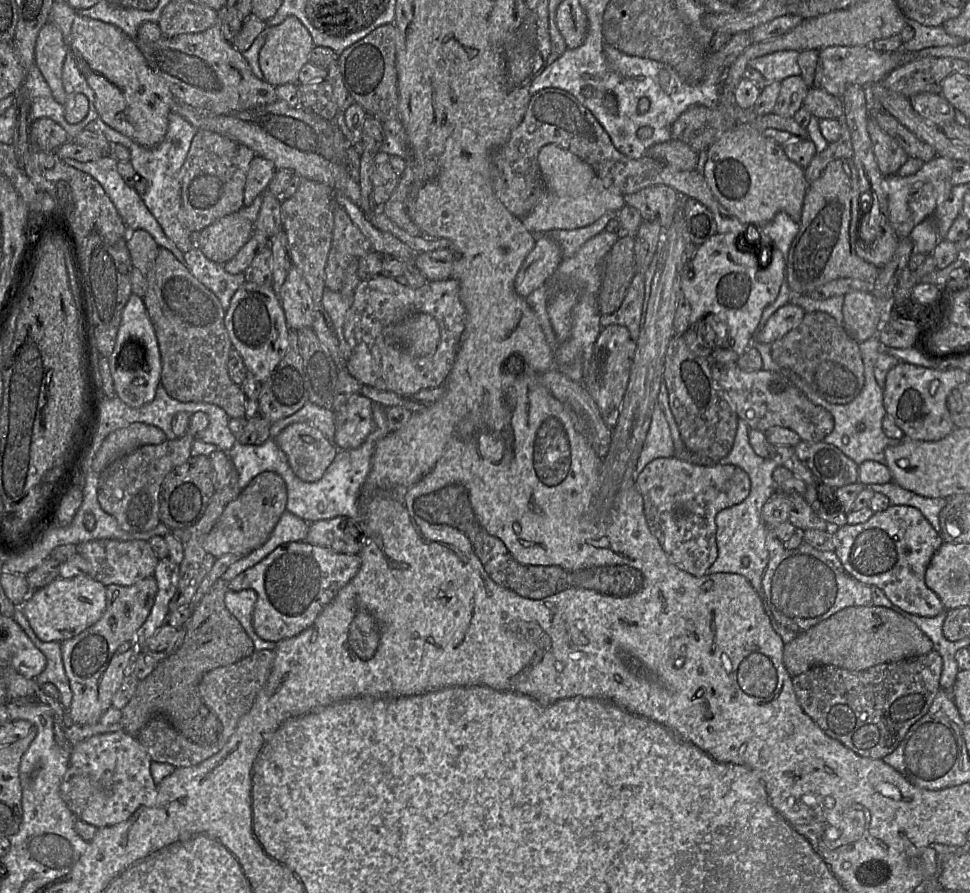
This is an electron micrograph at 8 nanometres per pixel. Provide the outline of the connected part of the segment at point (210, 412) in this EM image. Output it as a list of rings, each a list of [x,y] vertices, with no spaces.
[[[180,402],[187,405],[203,404],[201,411],[209,417],[209,425],[203,433],[195,437],[204,443],[214,444],[217,448],[225,453],[233,447],[236,442],[236,436],[229,429],[229,416],[217,405],[203,402]]]

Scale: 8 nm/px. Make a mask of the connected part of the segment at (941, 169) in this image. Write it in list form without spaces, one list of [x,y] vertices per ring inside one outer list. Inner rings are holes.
[[[936,156],[931,161],[924,163],[913,175],[883,176],[883,189],[888,199],[888,221],[899,240],[909,237],[916,225],[933,215],[936,207],[948,199],[953,187],[951,174],[954,162],[949,158]]]

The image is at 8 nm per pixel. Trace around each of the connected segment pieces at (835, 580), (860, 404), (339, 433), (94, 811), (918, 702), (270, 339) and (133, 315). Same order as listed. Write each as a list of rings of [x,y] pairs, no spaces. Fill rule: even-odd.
[[[739,419],[731,451],[720,462],[717,462],[735,465],[743,469],[750,478],[751,489],[744,501],[724,508],[717,513],[715,522],[718,556],[708,569],[707,574],[736,573],[745,577],[761,597],[773,629],[782,638],[784,644],[786,644],[812,626],[846,607],[871,605],[872,588],[848,574],[842,566],[836,566],[833,561],[825,556],[824,551],[817,550],[806,542],[802,542],[796,549],[785,549],[783,542],[778,539],[774,529],[768,528],[764,524],[761,518],[762,508],[771,496],[778,491],[773,479],[773,471],[780,464],[773,458],[758,456],[750,445],[748,432],[749,427],[747,424]],[[743,557],[749,558],[750,563],[748,566],[742,565]]]
[[[879,332],[859,344],[864,365],[864,386],[859,395],[850,403],[844,405],[831,404],[813,393],[805,393],[809,400],[826,409],[834,419],[833,431],[822,442],[836,446],[843,454],[857,465],[865,461],[876,461],[886,465],[884,451],[889,446],[900,444],[900,440],[889,438],[882,429],[882,420],[886,415],[883,404],[883,389],[879,387],[874,375],[874,367],[878,354],[881,352]]]
[[[355,394],[340,410],[335,411],[334,442],[338,449],[350,450],[363,444],[375,428],[373,405],[369,398]]]
[[[124,731],[93,735],[72,746],[70,766],[82,770],[93,782],[93,795],[77,819],[97,829],[113,826],[130,818],[156,795],[150,772],[151,758],[146,749]]]
[[[936,650],[861,671],[816,665],[793,676],[802,710],[831,738],[860,756],[882,759],[892,753],[911,726],[931,707],[940,687],[943,659]]]
[[[245,281],[231,298],[224,322],[232,346],[241,355],[247,370],[263,383],[283,359],[289,345],[290,329],[279,296],[272,286]]]
[[[132,293],[123,309],[114,349],[109,356],[114,389],[126,405],[138,408],[152,402],[161,382],[162,362],[153,323],[143,298]]]

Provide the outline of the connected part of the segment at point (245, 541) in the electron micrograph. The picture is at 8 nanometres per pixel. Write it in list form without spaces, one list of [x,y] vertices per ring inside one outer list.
[[[273,471],[261,472],[241,490],[236,499],[226,505],[218,521],[203,541],[203,549],[216,559],[225,554],[234,554],[240,558],[247,556],[268,540],[283,512],[286,510],[286,503],[287,489],[282,477]]]

